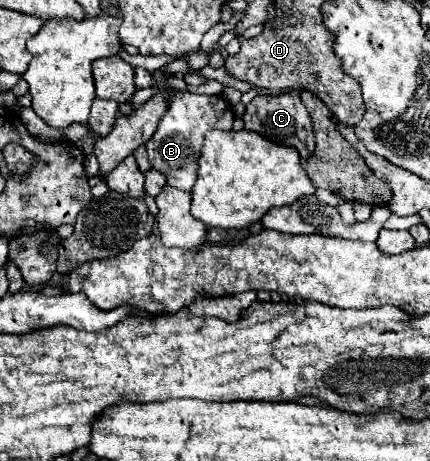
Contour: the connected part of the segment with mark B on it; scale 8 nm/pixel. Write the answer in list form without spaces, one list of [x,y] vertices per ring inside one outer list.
[[[178,91],[174,95],[174,99],[170,101],[170,107],[168,107],[166,115],[162,117],[156,133],[146,143],[150,165],[156,171],[160,171],[172,187],[190,191],[196,181],[196,169],[198,169],[196,161],[200,157],[204,133],[210,127],[228,131],[228,129],[232,129],[232,121],[234,121],[232,107],[220,95],[196,95],[196,93],[188,93],[188,91],[182,91],[182,93]]]

